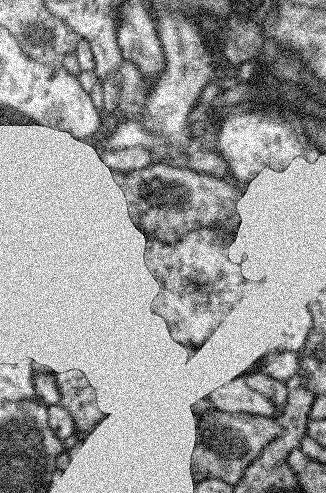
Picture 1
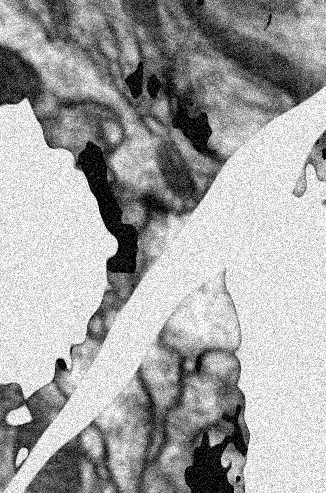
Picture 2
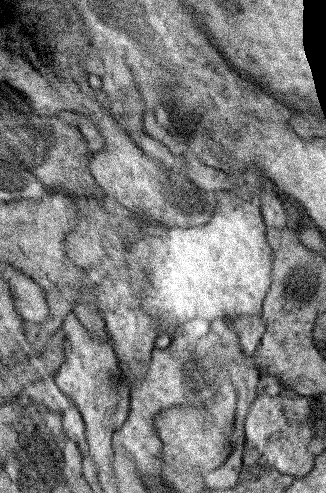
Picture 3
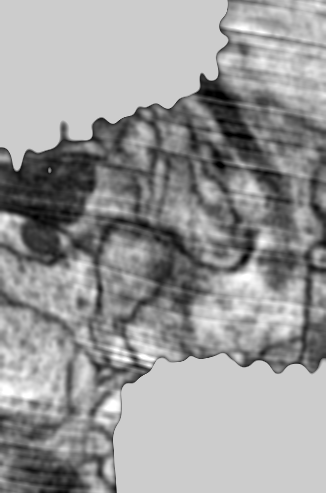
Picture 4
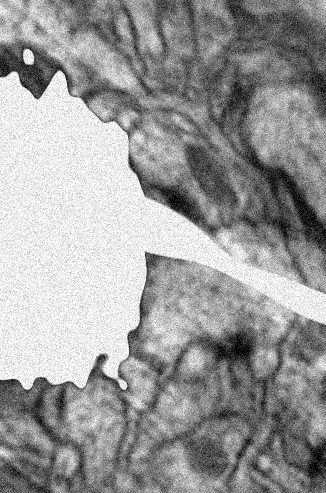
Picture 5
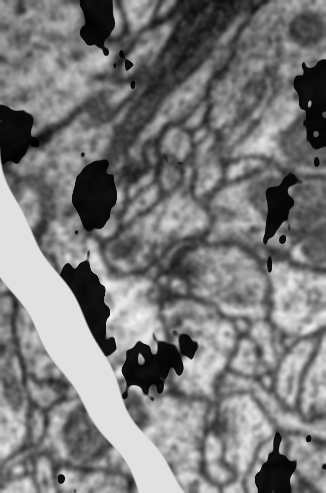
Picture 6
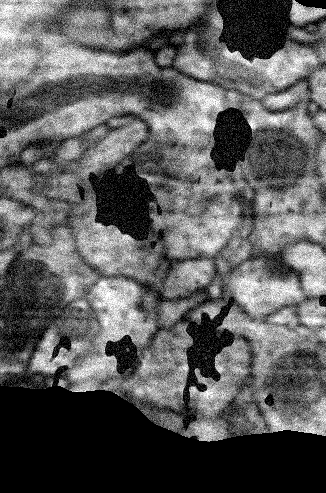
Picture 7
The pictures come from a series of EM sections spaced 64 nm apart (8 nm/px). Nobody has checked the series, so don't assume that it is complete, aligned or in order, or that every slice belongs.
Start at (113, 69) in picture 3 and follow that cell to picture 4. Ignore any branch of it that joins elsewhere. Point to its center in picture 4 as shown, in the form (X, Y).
(176, 134)

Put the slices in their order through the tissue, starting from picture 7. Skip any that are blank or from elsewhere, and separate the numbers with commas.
7, 4, 6, 3, 2, 5, 1

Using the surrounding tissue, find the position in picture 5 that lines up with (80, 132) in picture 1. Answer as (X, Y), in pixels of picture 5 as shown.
(119, 85)

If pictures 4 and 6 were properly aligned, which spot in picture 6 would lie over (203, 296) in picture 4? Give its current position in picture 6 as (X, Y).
(141, 299)

